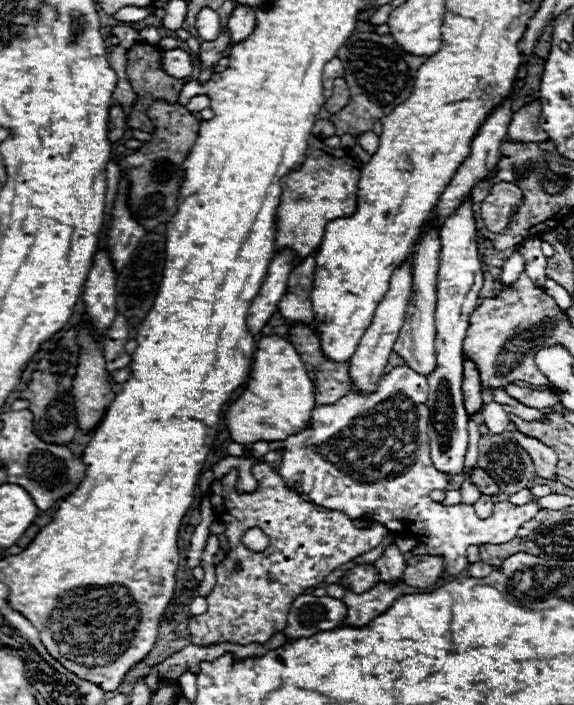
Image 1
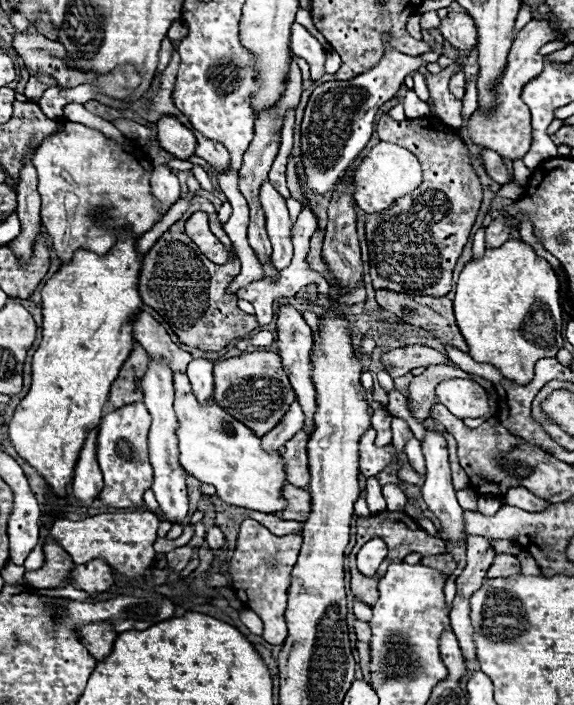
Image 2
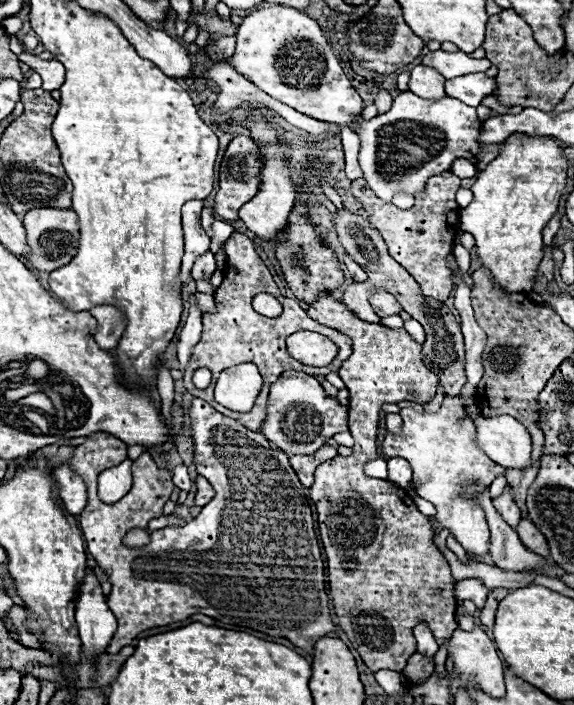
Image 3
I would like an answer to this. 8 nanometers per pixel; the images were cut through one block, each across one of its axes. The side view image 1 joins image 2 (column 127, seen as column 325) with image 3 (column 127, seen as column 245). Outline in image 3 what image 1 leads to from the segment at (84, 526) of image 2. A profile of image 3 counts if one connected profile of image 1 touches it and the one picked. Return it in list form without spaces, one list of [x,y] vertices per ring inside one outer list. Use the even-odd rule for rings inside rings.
[[[194,398],[190,404],[190,428],[192,428],[192,444],[194,444],[194,466],[200,476],[206,476],[212,484],[216,496],[202,508],[202,512],[186,522],[186,526],[166,526],[150,532],[150,542],[142,548],[128,548],[122,540],[128,530],[146,528],[148,520],[158,518],[162,506],[170,500],[172,492],[172,474],[167,469],[160,469],[148,452],[140,454],[132,464],[132,488],[126,498],[116,504],[104,504],[96,494],[98,474],[106,468],[117,466],[127,458],[127,445],[114,436],[96,432],[86,436],[86,440],[74,448],[72,458],[66,462],[72,472],[76,472],[88,492],[88,502],[82,514],[78,514],[80,532],[88,544],[90,554],[98,562],[102,570],[110,576],[112,592],[108,594],[108,606],[118,620],[118,630],[106,648],[106,652],[120,652],[120,648],[128,646],[140,632],[168,626],[172,622],[186,620],[192,614],[206,614],[224,624],[246,626],[270,636],[288,638],[298,648],[312,654],[314,640],[326,636],[328,632],[336,632],[334,622],[330,618],[328,596],[324,588],[324,562],[322,552],[314,534],[312,512],[308,498],[304,494],[304,486],[288,464],[288,456],[272,448],[270,442],[260,432],[250,432],[238,420],[232,420],[220,412],[216,412],[202,398]],[[222,540],[222,558],[208,558],[212,546]]]

